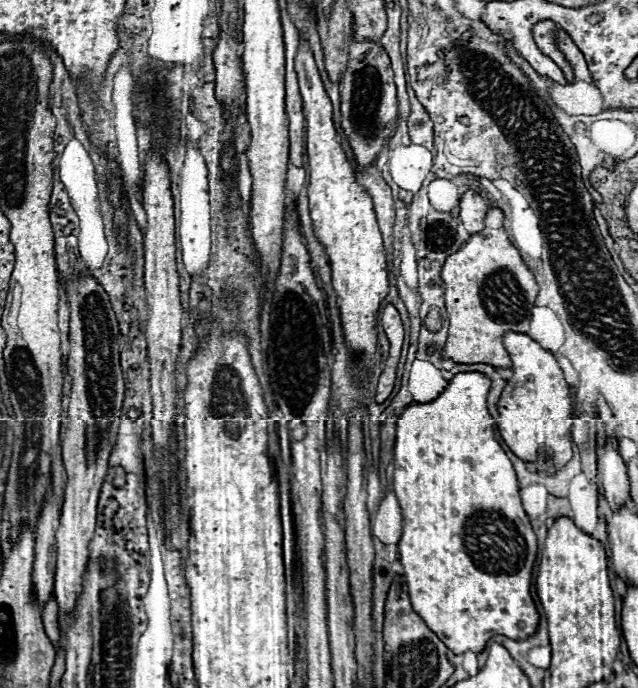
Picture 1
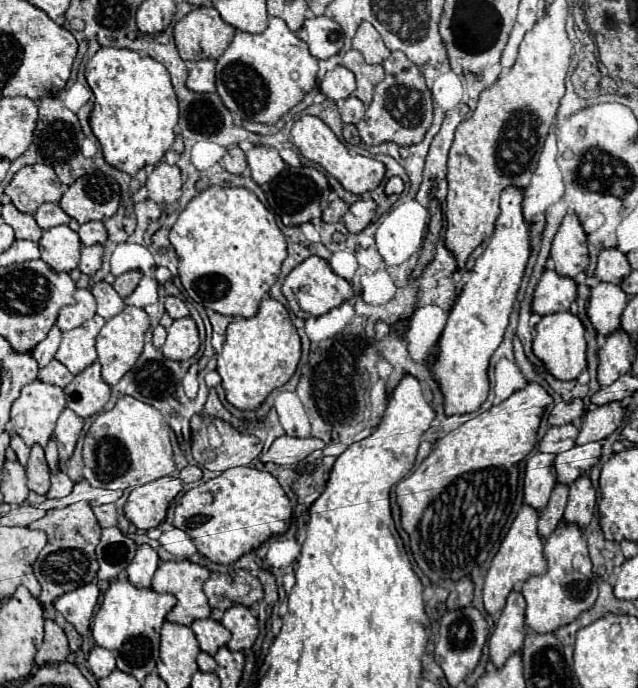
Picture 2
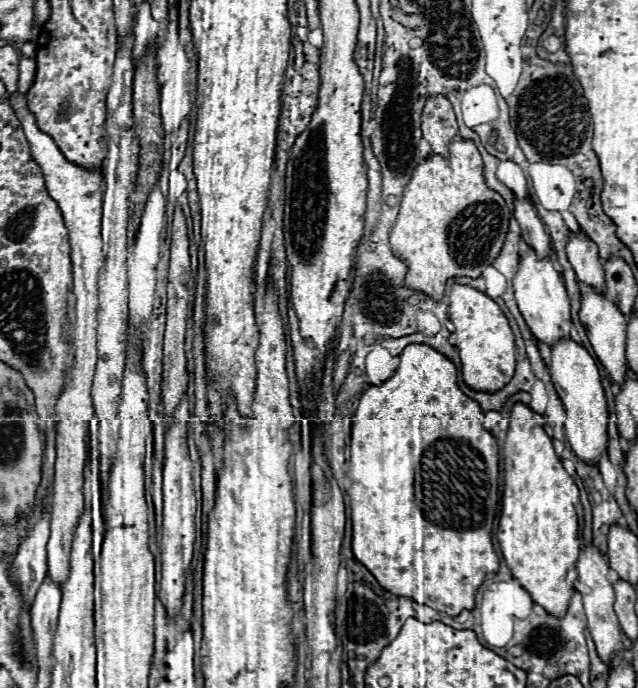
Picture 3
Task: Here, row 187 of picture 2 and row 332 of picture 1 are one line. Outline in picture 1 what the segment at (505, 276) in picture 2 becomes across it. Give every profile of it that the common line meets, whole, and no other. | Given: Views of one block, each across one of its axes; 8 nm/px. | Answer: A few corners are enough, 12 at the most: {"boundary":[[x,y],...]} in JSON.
{"boundary":[[508,332],[498,402],[508,448],[538,474],[572,460],[572,398],[556,358]]}

